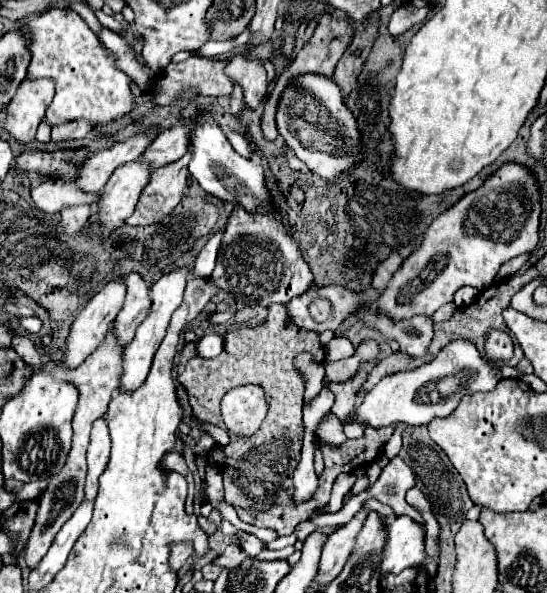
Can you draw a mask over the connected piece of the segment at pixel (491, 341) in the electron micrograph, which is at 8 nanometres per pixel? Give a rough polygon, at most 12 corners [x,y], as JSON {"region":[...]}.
{"region":[[489,329],[485,357],[491,363],[513,357],[513,341],[505,331]]}

